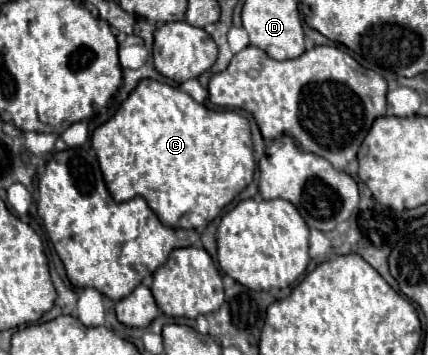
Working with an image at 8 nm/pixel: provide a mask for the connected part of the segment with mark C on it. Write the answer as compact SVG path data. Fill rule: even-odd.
M142 79L118 111L94 129L92 147L114 199L130 201L140 195L150 203L158 219L170 227L206 227L254 177L254 149L248 119L236 111L208 109L178 87L156 79Z

